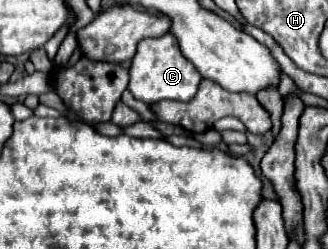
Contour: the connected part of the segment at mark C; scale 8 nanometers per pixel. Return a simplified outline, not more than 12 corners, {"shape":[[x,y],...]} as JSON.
{"shape":[[174,34],[146,38],[130,64],[134,98],[194,98],[202,76]]}

